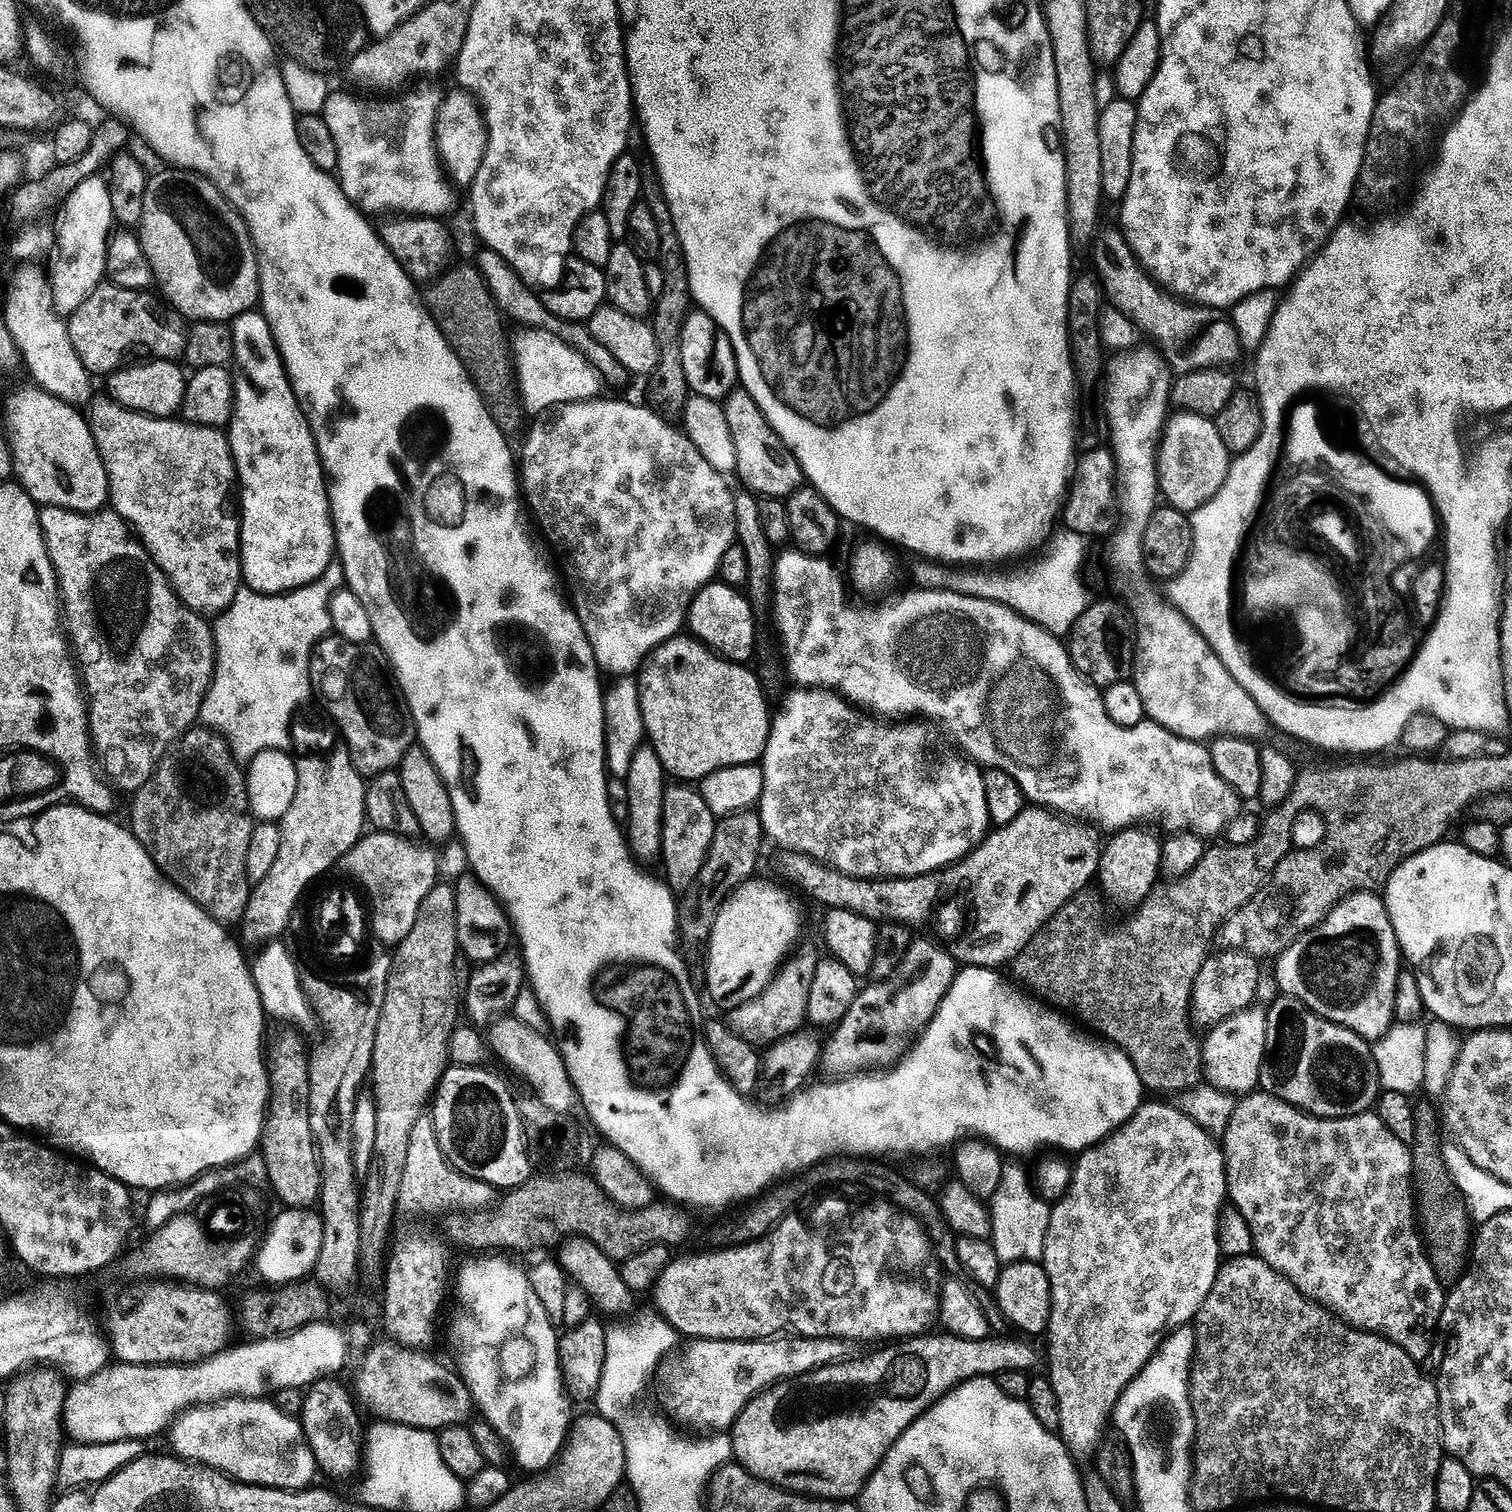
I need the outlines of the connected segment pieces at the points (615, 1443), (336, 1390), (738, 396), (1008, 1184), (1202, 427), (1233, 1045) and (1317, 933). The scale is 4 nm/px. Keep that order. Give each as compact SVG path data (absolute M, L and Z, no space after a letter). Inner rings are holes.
M591 1414L575 1421L570 1436L574 1443L562 1456L564 1480L568 1484L576 1484L578 1507L603 1509L610 1494L614 1494L614 1490L618 1490L626 1480L628 1459L622 1434L606 1418Z
M323 1376L315 1380L303 1396L304 1405L298 1411L298 1419L304 1427L304 1438L316 1456L317 1465L332 1476L348 1476L355 1468L357 1471L362 1464L361 1413L349 1385L347 1388L336 1376Z
M733 390L723 401L726 422L732 431L734 446L737 448L735 475L747 491L761 496L787 498L796 492L806 480L798 458L784 445L782 438L768 425L768 419L762 414L758 402L750 393Z
M1012 1162L1005 1165L1003 1178L996 1194L990 1201L992 1214L991 1244L1001 1263L1030 1261L1041 1263L1045 1254L1045 1238L1052 1217L1051 1203L1040 1196L1034 1187L1031 1177Z
M1175 411L1168 416L1160 437L1159 491L1169 507L1191 514L1206 505L1222 489L1229 475L1231 461L1232 453L1211 417L1189 411Z
M1252 1006L1245 1009L1248 1016L1237 1013L1215 1025L1212 1032L1203 1041L1204 1074L1207 1083L1213 1088L1235 1094L1251 1094L1260 1088L1262 1062L1266 1054L1266 1030L1268 1029L1268 1014L1252 1016Z
M1351 892L1332 907L1325 920L1303 932L1275 964L1276 984L1285 992L1285 997L1293 996L1296 1002L1318 1013L1323 1020L1329 1020L1339 1028L1349 1028L1363 1040L1377 1042L1397 1023L1396 991L1400 988L1402 953L1383 895Z

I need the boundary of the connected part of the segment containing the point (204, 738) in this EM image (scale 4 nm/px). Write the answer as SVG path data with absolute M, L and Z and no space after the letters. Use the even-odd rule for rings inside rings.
M193 726L171 745L156 761L156 768L149 781L146 782L135 795L131 797L132 802L132 824L130 831L136 835L140 845L150 854L150 858L158 865L160 871L172 881L176 887L185 892L192 901L204 912L210 913L213 918L225 926L233 926L245 919L248 914L248 903L252 897L254 887L253 881L248 879L247 855L250 854L250 838L254 827L254 815L251 808L251 798L248 796L248 778L246 768L241 761L236 759L231 748L228 747L228 739L216 731L215 728L207 726Z

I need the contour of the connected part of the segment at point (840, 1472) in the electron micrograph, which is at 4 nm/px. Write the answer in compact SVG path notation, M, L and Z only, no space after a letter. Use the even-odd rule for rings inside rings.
M924 1334L920 1337L909 1339L907 1342L899 1343L902 1345L894 1349L893 1352L888 1348L884 1348L881 1352L876 1352L873 1356L866 1357L865 1360L849 1358L841 1363L831 1364L825 1368L816 1368L814 1371L808 1372L796 1380L782 1380L779 1384L774 1385L773 1388L769 1388L767 1392L761 1392L760 1395L756 1396L744 1407L742 1414L736 1419L736 1423L731 1425L730 1435L735 1459L750 1474L754 1474L771 1484L776 1484L779 1488L787 1488L789 1492L798 1492L822 1500L851 1501L853 1498L859 1497L860 1493L863 1492L864 1485L876 1473L876 1468L883 1462L884 1455L892 1449L894 1442L898 1442L900 1435L919 1418L926 1408L932 1407L941 1396L951 1391L957 1384L965 1380L973 1380L979 1376L997 1378L1006 1372L1028 1374L1032 1372L1031 1368L1036 1368L1040 1364L1040 1348L1036 1345L1039 1343L1033 1342L1028 1338L1015 1340L1014 1337L1008 1336L1005 1340L987 1338L972 1341L961 1340L949 1334L941 1334L942 1336L932 1335Z

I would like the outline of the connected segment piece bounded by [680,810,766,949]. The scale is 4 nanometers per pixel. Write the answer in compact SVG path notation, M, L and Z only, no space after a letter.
M752 810L733 814L717 823L708 856L693 887L684 894L680 906L681 937L687 947L707 947L721 906L733 892L756 874L765 838L763 817Z

